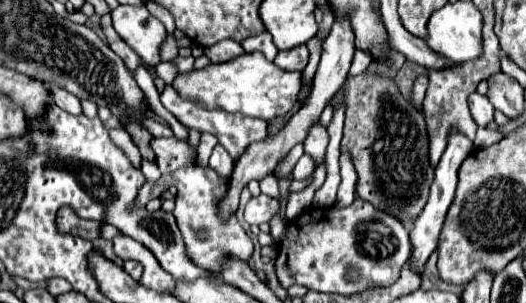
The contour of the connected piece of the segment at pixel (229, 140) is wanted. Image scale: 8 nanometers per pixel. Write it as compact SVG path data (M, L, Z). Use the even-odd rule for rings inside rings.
M166 85L164 93L160 95L160 101L164 103L164 107L166 107L184 127L192 127L192 129L196 129L196 131L200 131L200 133L206 133L206 131L208 131L208 133L216 135L216 137L218 137L218 143L230 153L232 159L238 159L240 153L244 153L244 149L248 149L248 145L252 145L252 141L262 141L264 137L268 137L268 135L266 135L268 123L264 123L264 121L260 121L260 119L254 119L254 117L244 117L244 115L240 115L240 113L236 113L236 115L234 115L234 113L226 113L226 111L222 111L222 109L212 109L212 111L208 111L208 109L196 105L196 103L188 103L188 101L180 99L178 93L176 93L170 85Z

